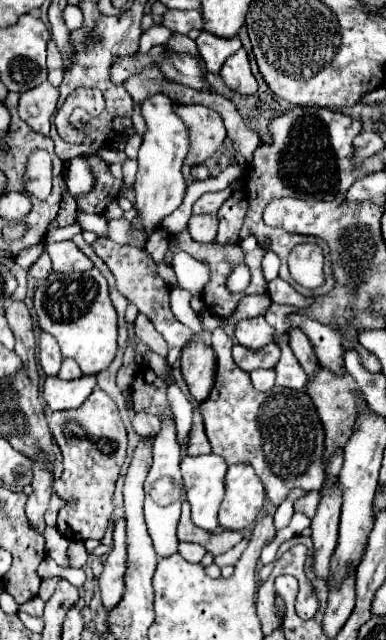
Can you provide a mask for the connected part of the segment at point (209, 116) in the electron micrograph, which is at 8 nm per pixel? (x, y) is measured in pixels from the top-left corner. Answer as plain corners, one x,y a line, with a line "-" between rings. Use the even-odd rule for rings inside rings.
176,105
174,111
184,119
184,123
188,123
188,129
192,131
192,143
184,163
190,167
204,163
226,139
226,129
220,115
202,105

